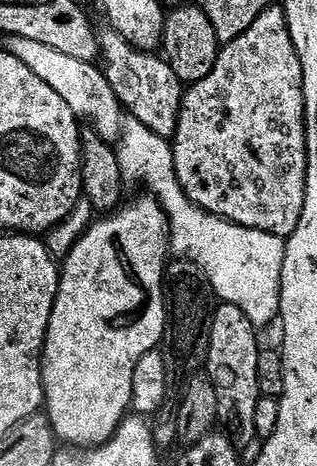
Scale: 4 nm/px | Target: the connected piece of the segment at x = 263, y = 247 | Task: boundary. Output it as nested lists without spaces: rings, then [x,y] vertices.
[[[126,116],[122,120],[122,137],[116,143],[123,179],[127,183],[143,182],[162,206],[168,227],[168,250],[175,259],[196,264],[208,276],[210,287],[222,302],[236,304],[255,328],[263,328],[279,317],[282,269],[286,244],[275,234],[253,230],[218,218],[200,208],[180,188],[174,171],[174,148],[169,138],[156,136],[140,120]]]

